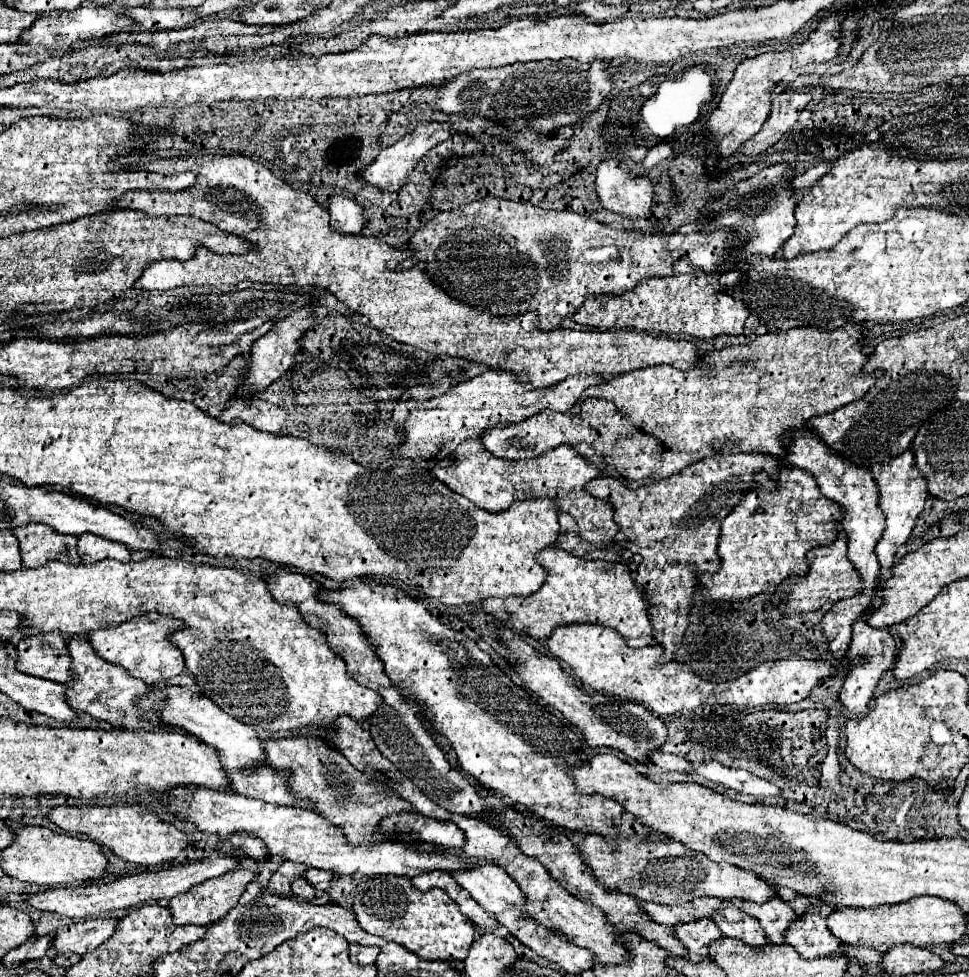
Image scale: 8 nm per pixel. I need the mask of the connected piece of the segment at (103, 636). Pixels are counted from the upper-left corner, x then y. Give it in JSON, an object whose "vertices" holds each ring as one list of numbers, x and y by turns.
{"vertices":[[139,615,131,621,125,621,117,627,109,627,109,629,99,629,89,633,89,641,95,649,95,653,113,663,113,665,121,665,123,669,127,669,133,677,143,679,147,685,159,685,165,683,167,679,179,675,185,669,185,661,183,661,183,653,179,651,177,645,173,645,169,641,169,635,183,629,181,621,173,619,173,617,149,617,149,615]]}

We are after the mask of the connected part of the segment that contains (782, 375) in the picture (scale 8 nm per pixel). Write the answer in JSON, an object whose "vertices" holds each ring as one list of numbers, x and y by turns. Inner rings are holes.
{"vertices":[[851,323,833,331,795,327,789,331,765,333,747,345,731,345,721,351,703,355,701,357,703,361,699,361,699,365,695,365,695,369,691,371,679,371,671,365,657,365,657,367,615,375,609,381,589,387,579,397,579,401,565,413,555,413,551,409,545,409,539,415,533,415,521,423,497,425,493,429,487,429,481,441,489,453,501,459,533,459,559,445,571,445,585,459,599,457,605,465,613,467,619,473,619,477,627,481,663,479,667,475,679,473,683,467,699,459,711,455,731,455,731,453,765,453,765,455,785,457,789,465,811,471,819,483,821,493,825,493,825,497,829,497,831,501,839,503,839,507,845,511,841,527,849,539,847,557,853,563,859,577,863,579,863,589,865,589,863,593,851,599,833,603,833,607,821,619,821,631,829,643,829,651,835,659,841,661,851,643,853,621,859,615,863,615,863,611,869,609,871,597,875,593,873,589,877,587,879,561,875,557,875,545,883,535,885,517,883,511,879,509,877,503,879,489,869,469,851,465,851,461,843,461,843,457,831,453,831,449,827,449,827,445,819,441,819,435,805,425,811,417,833,413,835,409,861,399,869,391,869,387,875,385,877,377,883,375,883,371,863,373,863,365,867,363,869,357,863,353,861,339,863,339,863,325,851,325],[783,435,789,435,789,439,783,441]]}

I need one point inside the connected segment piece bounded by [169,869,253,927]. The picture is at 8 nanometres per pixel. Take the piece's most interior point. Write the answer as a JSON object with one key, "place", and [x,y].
{"place":[209,901]}

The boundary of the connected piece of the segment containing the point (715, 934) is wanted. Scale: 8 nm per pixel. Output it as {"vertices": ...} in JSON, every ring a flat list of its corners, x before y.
{"vertices":[[701,919,701,921,691,921,683,925,675,925,675,933,679,941,691,951,699,951,701,947,713,943,715,939,721,937,719,927,711,919]]}

